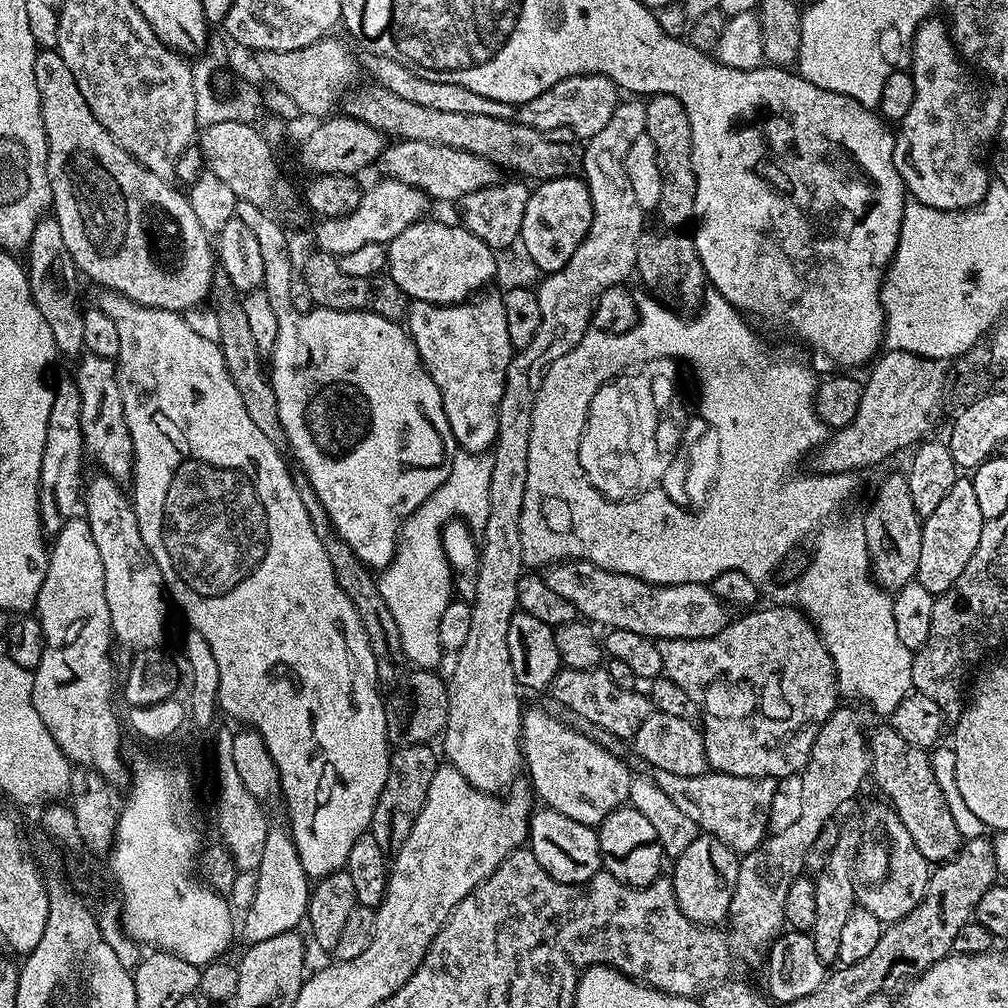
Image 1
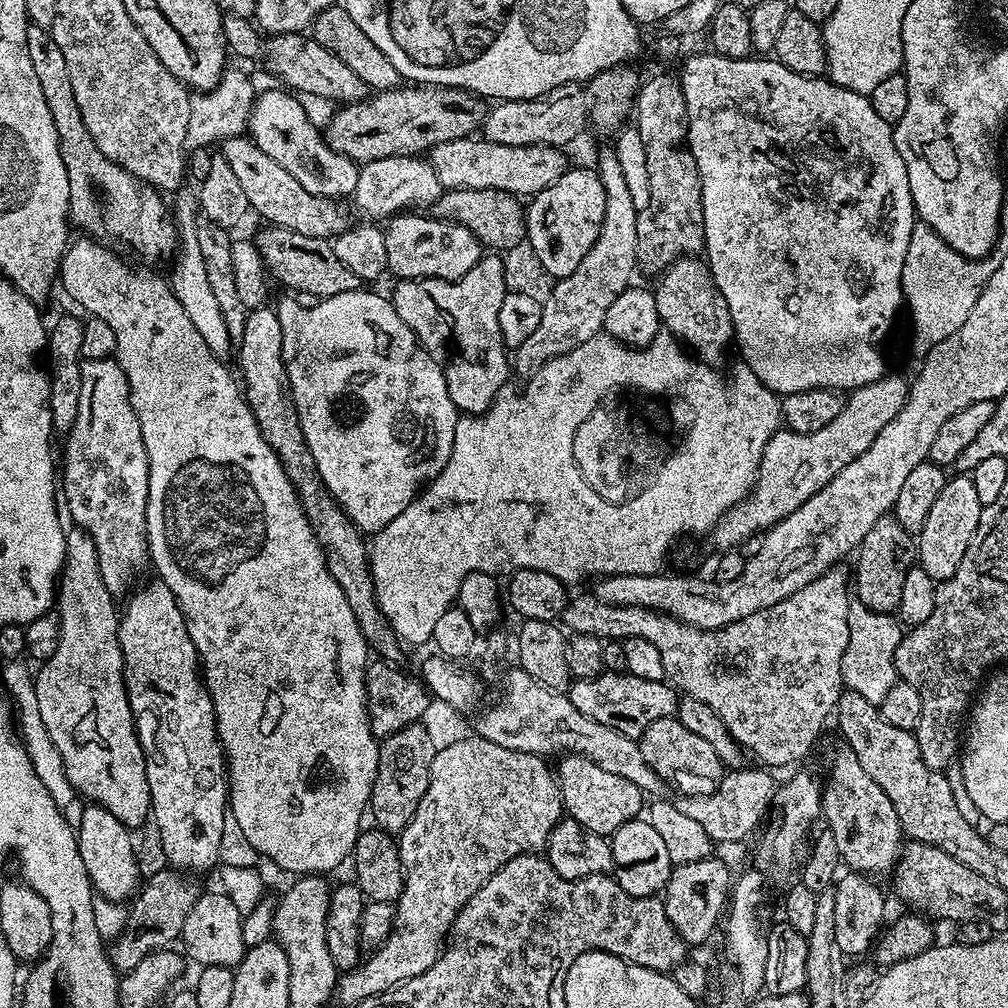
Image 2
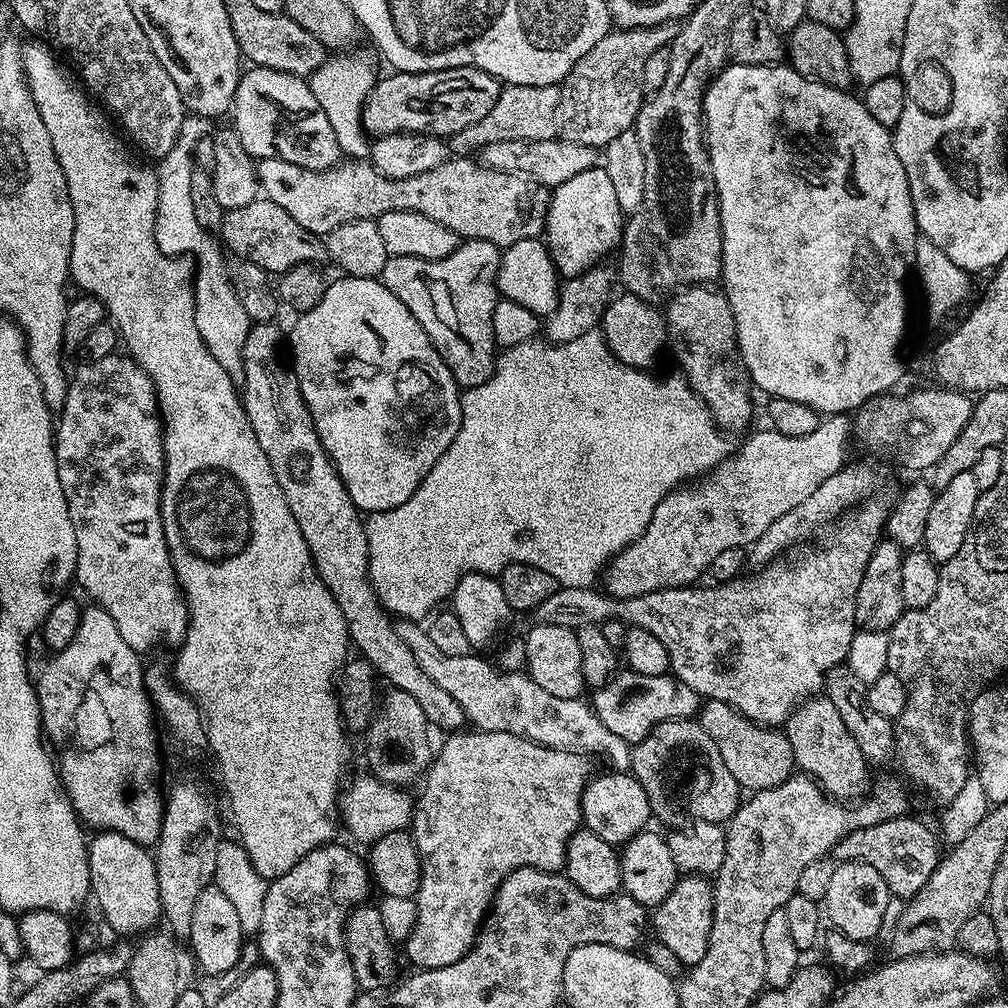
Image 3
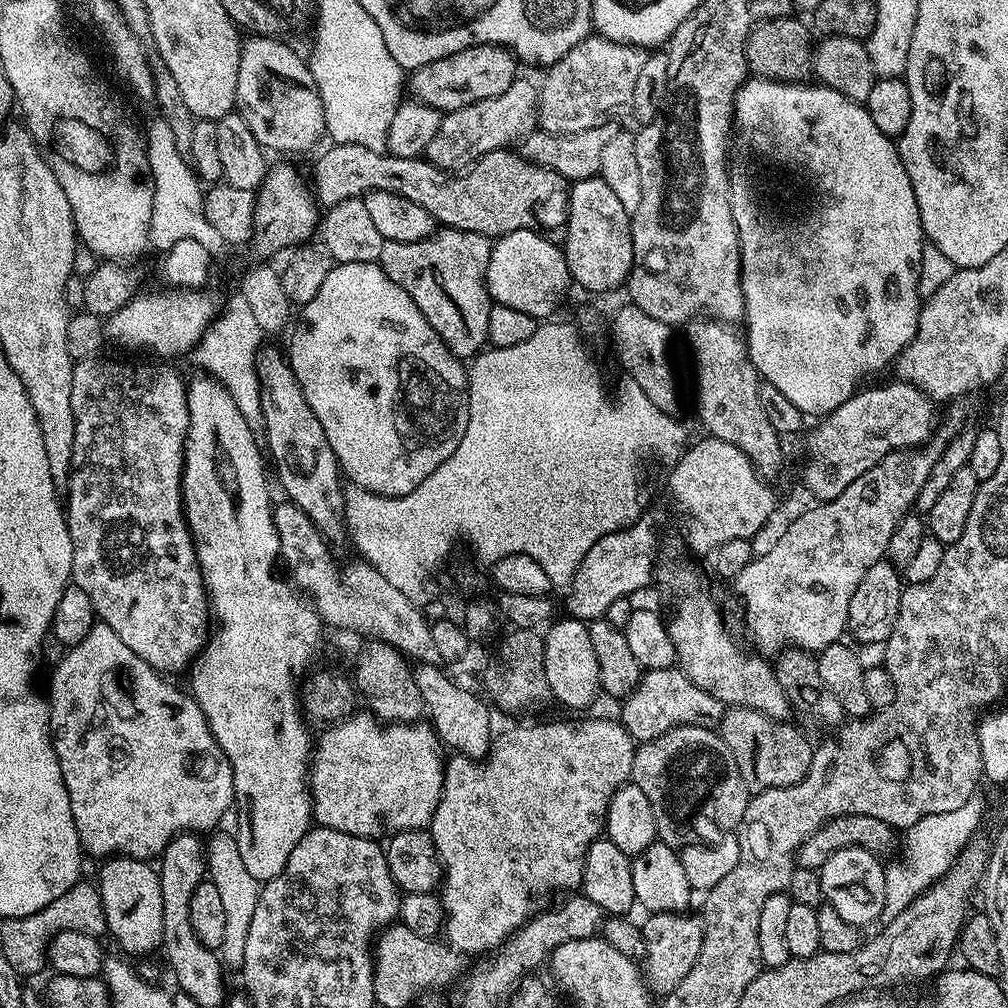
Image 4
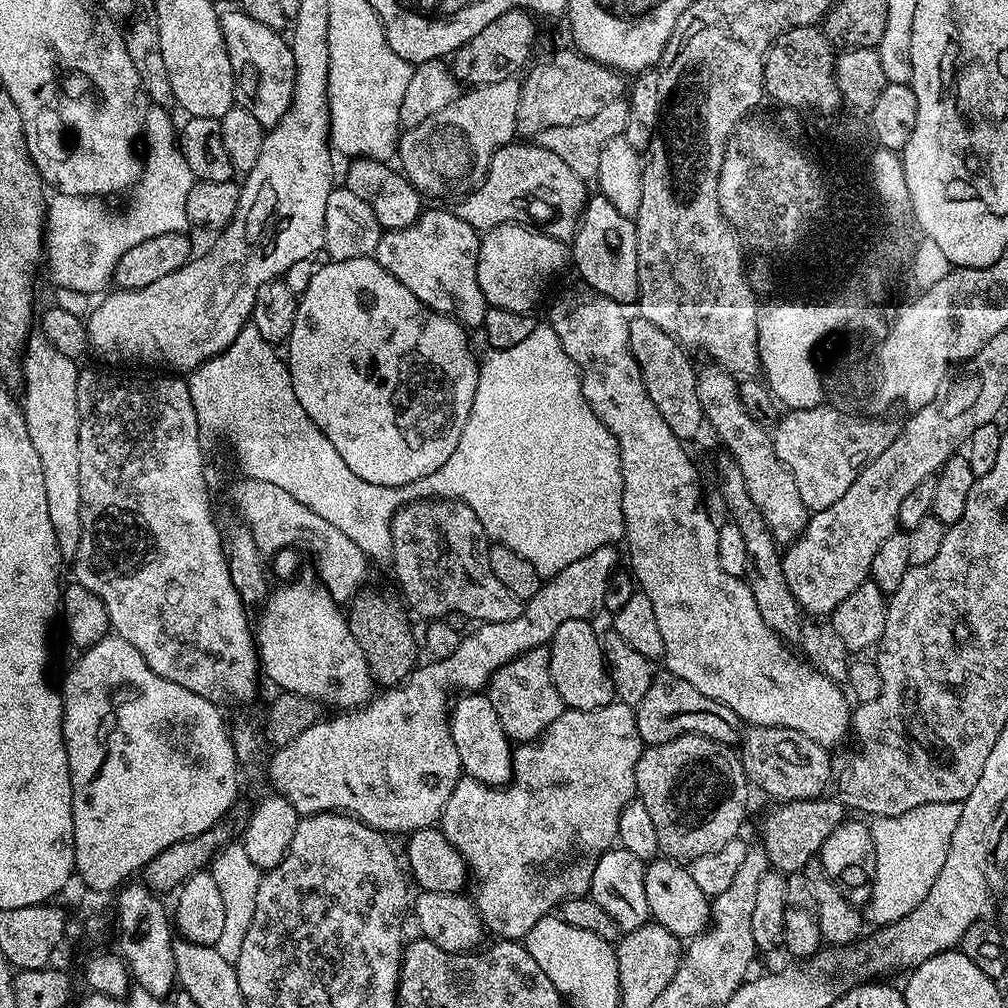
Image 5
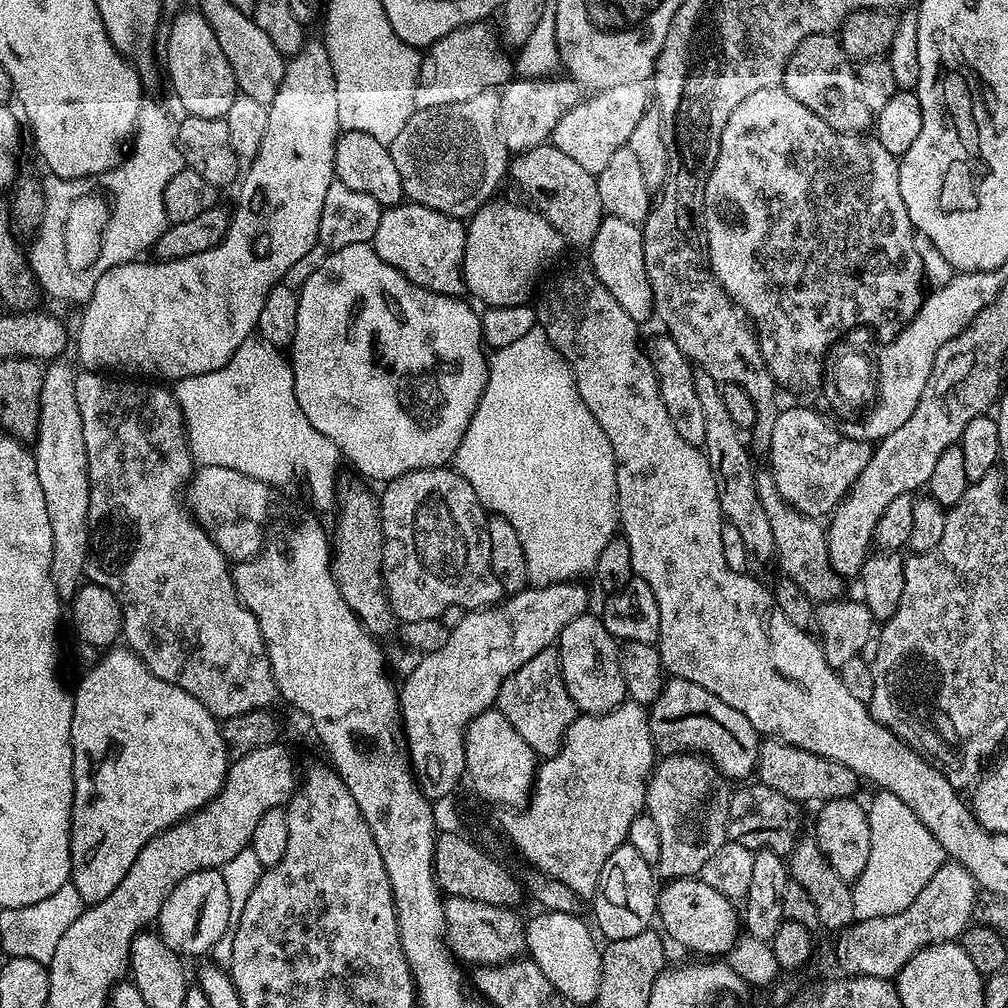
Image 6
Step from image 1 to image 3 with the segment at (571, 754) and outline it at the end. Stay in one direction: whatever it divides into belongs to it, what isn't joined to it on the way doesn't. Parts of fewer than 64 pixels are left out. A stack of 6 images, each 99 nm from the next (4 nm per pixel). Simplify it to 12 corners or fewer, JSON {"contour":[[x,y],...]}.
{"contour":[[628,772],[593,775],[580,802],[583,827],[623,846],[653,819]]}

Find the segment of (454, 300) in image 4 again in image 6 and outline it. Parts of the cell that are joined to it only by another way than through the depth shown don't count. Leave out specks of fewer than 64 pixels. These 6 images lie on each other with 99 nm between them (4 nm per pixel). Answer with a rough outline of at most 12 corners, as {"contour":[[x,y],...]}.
{"contour":[[401,202],[370,243],[418,287],[463,297],[463,219]]}

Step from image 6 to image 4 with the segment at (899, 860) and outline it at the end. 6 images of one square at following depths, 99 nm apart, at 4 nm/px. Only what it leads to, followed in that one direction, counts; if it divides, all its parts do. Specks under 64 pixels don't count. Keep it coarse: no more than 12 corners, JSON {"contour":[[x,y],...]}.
{"contour":[[983,795],[903,833],[885,867],[883,919],[947,874],[977,835]]}

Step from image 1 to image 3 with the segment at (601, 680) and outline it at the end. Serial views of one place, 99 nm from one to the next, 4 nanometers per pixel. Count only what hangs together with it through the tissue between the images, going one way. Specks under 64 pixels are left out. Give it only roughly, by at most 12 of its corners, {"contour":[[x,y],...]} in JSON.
{"contour":[[617,671],[590,703],[629,746],[702,698],[669,674]]}

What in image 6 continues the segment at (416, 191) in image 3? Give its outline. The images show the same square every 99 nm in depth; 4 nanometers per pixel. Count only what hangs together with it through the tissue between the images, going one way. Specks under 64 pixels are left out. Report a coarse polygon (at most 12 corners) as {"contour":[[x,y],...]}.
{"contour":[[549,142],[510,176],[565,245],[591,245],[606,215],[593,172]]}

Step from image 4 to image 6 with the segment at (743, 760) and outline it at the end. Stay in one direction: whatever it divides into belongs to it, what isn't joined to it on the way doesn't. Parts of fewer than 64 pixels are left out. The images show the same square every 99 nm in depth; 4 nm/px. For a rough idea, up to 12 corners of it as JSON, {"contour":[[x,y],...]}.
{"contour":[[779,738],[761,743],[759,783],[797,802],[855,797],[854,770]]}

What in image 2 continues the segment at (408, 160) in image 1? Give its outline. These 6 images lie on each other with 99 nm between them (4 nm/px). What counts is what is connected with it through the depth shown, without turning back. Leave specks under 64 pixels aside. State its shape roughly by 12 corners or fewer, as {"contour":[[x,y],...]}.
{"contour":[[463,136],[430,149],[441,189],[531,198],[570,167],[548,144]]}

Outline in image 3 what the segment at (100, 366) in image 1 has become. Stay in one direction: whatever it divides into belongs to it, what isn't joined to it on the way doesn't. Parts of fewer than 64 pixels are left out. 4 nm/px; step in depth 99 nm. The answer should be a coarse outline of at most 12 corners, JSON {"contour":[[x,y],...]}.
{"contour":[[71,373],[54,428],[75,583],[137,654],[188,629],[156,387]]}

